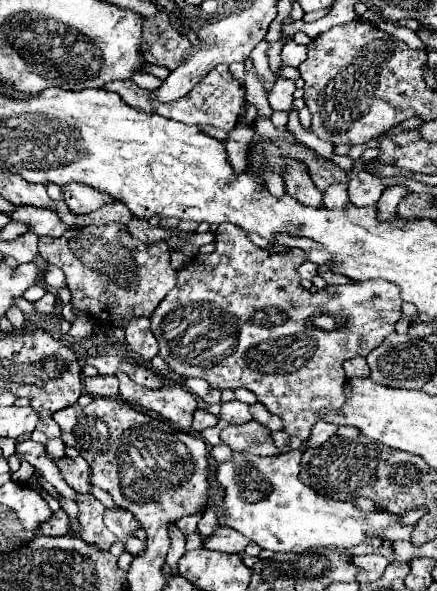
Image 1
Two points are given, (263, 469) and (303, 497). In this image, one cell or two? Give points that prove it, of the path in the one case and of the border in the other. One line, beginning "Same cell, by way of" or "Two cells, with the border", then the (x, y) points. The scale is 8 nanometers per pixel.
Same cell, by way of (302, 505)

